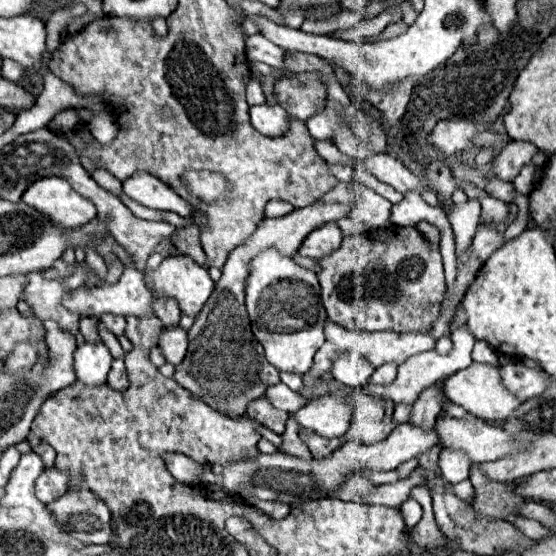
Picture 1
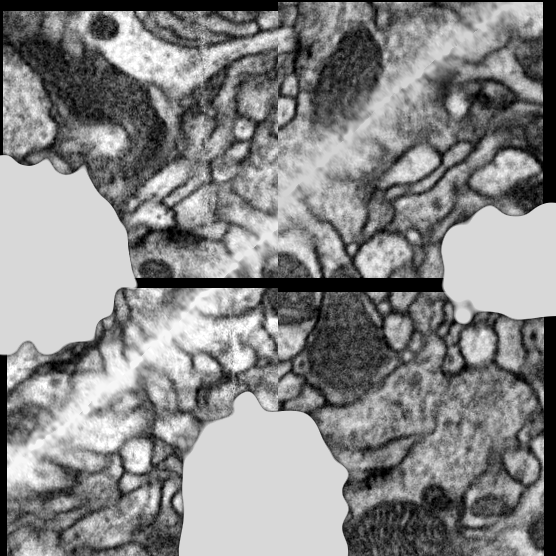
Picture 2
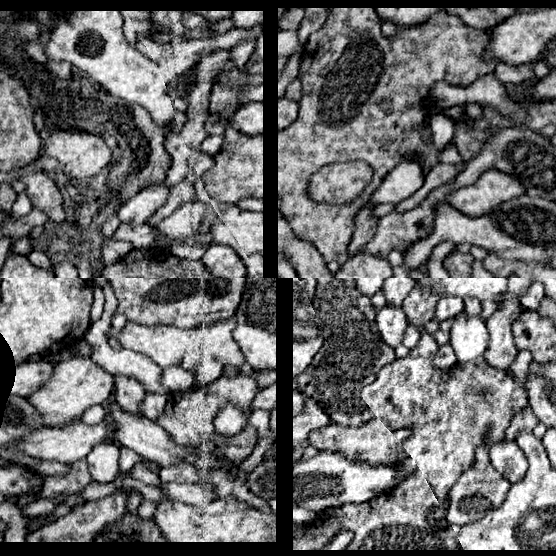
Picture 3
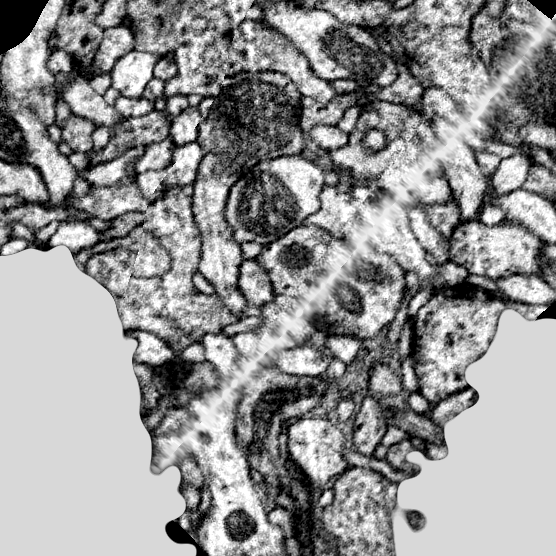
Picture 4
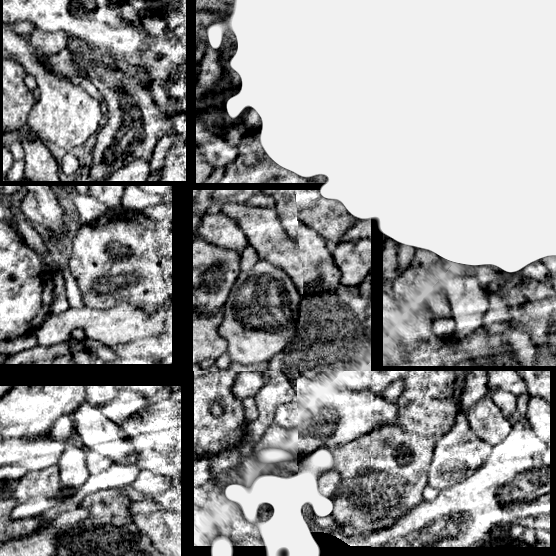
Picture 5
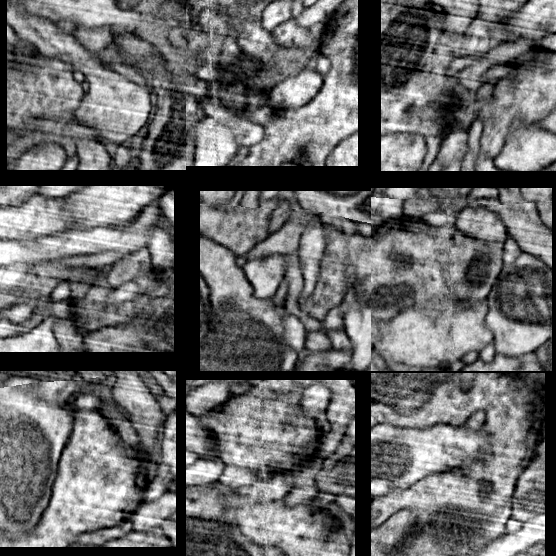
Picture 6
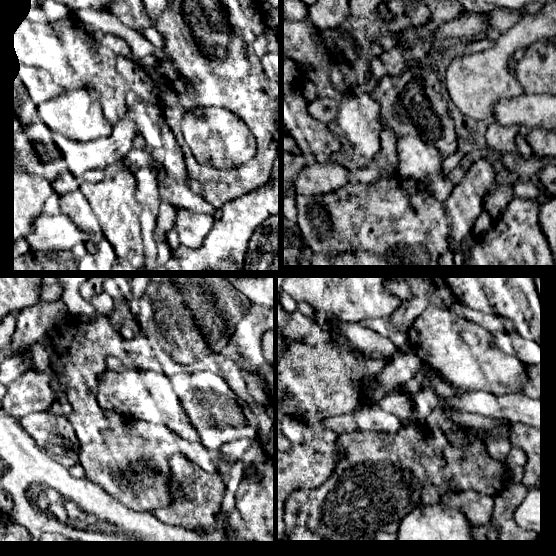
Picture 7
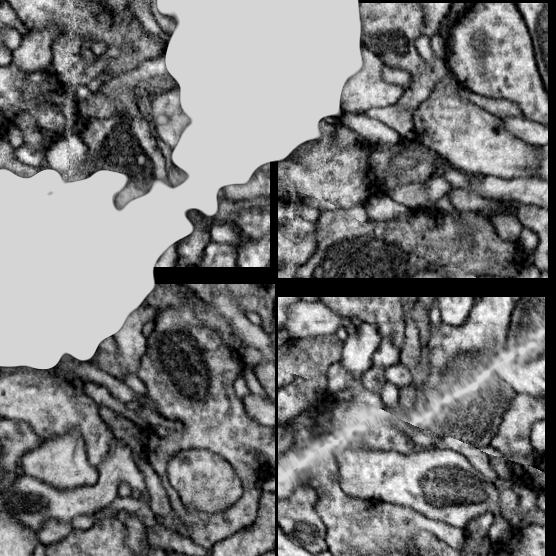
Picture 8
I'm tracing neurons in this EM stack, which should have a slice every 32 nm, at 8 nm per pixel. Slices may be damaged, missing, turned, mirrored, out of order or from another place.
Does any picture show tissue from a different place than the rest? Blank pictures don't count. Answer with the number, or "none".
none

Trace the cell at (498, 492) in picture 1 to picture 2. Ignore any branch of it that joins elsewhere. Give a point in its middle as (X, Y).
(103, 489)

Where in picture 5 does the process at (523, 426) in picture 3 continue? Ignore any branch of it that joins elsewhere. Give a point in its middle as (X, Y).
(501, 377)

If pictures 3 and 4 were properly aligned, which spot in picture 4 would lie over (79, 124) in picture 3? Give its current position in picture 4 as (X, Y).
(296, 467)

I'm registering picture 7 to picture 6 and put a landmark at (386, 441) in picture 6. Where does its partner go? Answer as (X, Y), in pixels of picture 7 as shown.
(206, 391)

